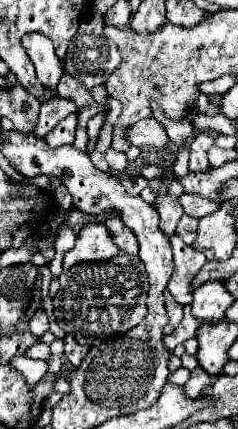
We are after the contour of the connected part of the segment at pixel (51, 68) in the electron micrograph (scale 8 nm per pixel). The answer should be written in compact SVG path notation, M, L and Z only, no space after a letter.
M25 34L23 48L33 60L41 84L47 88L55 88L59 78L63 76L63 64L55 54L55 48L51 46L51 40L43 34Z

